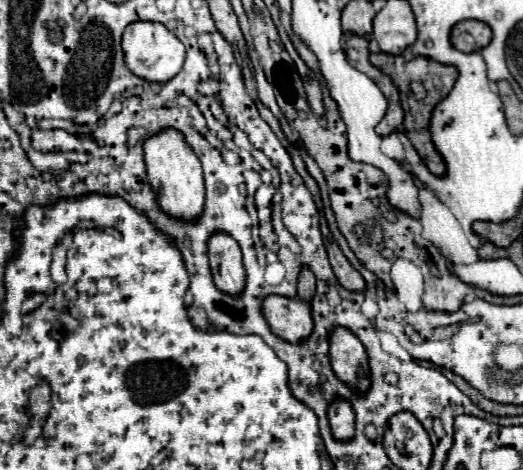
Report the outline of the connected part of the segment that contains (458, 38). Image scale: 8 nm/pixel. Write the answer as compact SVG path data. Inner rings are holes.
M470 19L470 21L460 21L452 27L450 41L458 51L464 53L474 53L484 49L492 39L492 31L486 23Z

